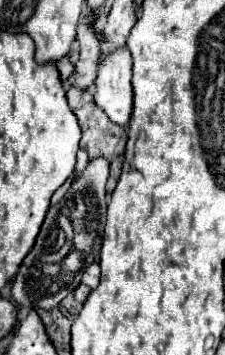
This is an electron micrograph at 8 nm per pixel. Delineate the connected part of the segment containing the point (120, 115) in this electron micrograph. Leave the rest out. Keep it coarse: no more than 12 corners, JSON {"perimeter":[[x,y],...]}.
{"perimeter":[[122,48],[100,62],[94,100],[128,132],[132,58]]}

